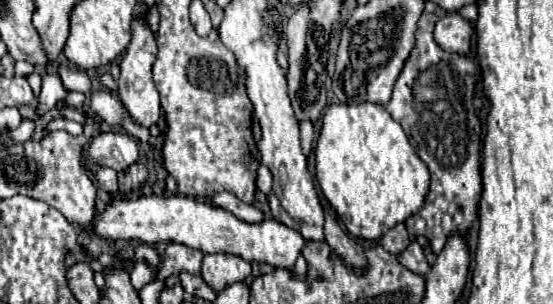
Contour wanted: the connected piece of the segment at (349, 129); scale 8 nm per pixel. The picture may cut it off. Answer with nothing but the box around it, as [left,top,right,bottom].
[315,104,429,240]

